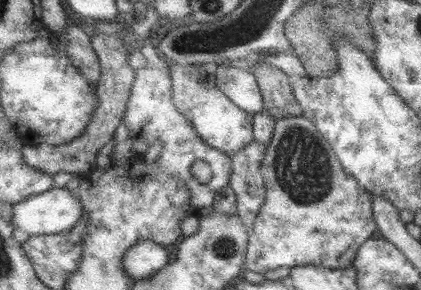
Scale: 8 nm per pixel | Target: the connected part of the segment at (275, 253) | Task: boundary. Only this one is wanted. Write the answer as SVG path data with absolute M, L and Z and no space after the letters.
M292 116L277 120L272 143L268 146L267 157L263 161L263 174L267 185L267 199L249 242L245 271L268 273L279 267L298 267L316 263L332 269L354 267L360 246L376 233L373 195L354 179L340 161L339 155L332 147L330 140L319 131L319 128L306 117Z

